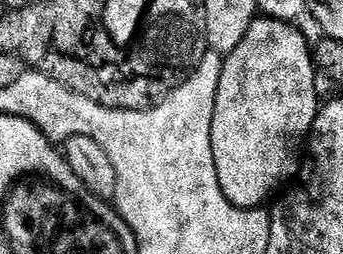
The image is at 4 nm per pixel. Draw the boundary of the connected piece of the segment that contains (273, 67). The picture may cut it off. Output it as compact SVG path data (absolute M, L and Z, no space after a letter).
M258 17L251 29L247 29L247 37L235 45L230 55L224 56L221 64L215 117L211 121L211 149L219 185L233 207L260 208L288 179L296 180L301 170L303 152L319 110L319 72L311 43L309 47L304 33L297 27L292 22Z

